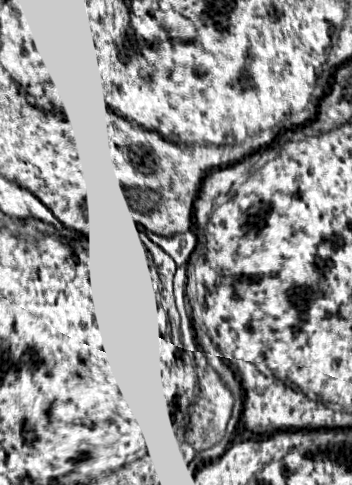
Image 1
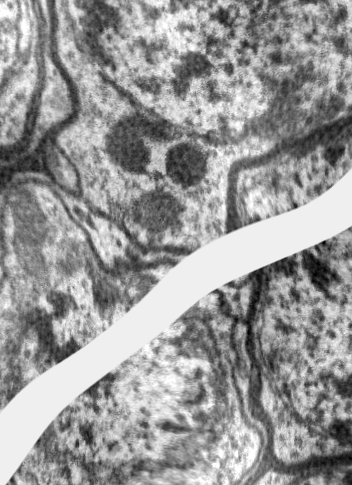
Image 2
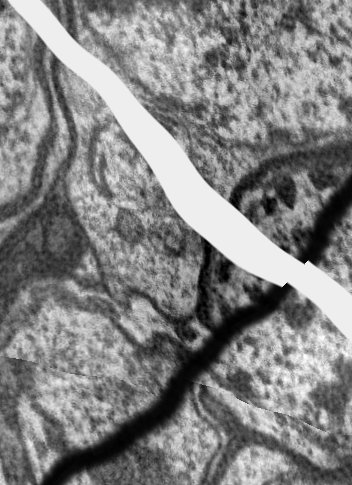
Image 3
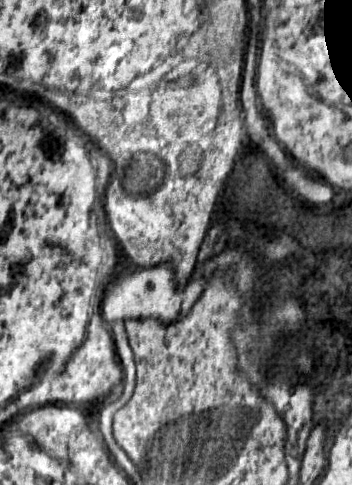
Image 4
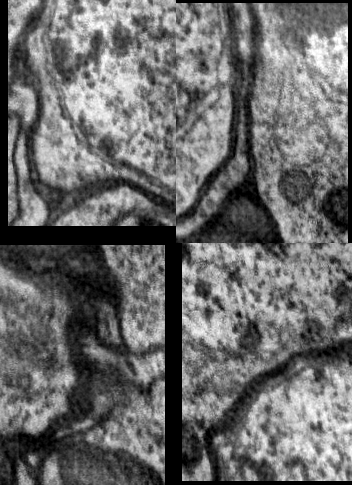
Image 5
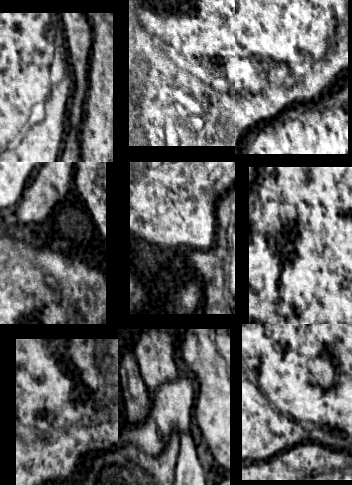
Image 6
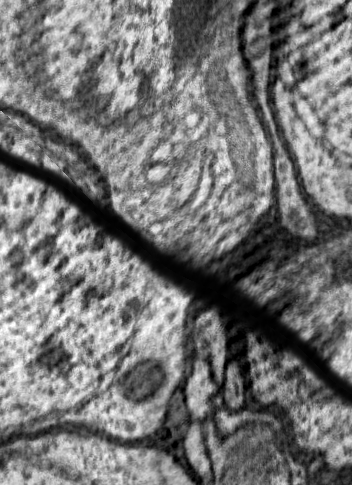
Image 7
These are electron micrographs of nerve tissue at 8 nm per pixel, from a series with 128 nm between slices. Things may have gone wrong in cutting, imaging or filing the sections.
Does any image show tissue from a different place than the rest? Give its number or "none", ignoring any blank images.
none

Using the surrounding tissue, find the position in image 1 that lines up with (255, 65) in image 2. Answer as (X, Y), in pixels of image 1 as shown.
(206, 48)

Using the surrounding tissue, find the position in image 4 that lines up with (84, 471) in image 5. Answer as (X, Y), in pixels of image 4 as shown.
(220, 437)

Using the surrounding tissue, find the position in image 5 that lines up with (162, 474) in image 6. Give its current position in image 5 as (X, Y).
(157, 470)

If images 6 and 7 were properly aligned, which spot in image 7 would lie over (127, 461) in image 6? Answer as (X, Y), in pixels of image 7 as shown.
(250, 411)

